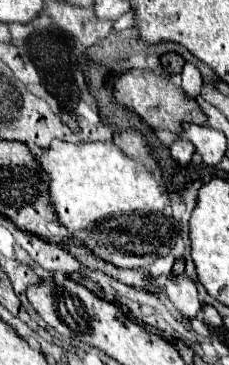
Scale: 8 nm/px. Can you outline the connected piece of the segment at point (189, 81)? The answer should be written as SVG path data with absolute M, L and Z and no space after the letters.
M186 62L186 66L182 68L180 78L182 78L184 92L190 98L196 98L200 94L200 88L202 88L202 74L200 74L200 70L192 62Z

